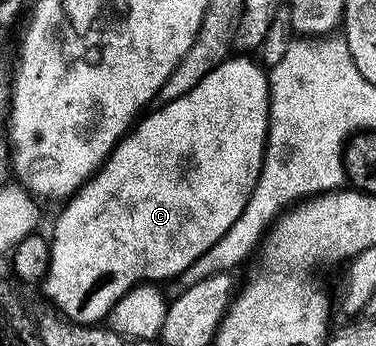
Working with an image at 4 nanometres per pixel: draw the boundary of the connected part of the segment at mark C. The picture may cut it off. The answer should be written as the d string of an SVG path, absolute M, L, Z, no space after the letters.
M245 54L230 55L229 59L215 66L215 70L211 70L211 74L207 74L207 78L200 80L187 94L174 100L166 100L160 105L162 108L154 107L148 114L142 115L128 133L117 141L104 165L68 197L64 205L66 208L58 214L57 221L53 224L49 245L49 269L43 281L45 296L54 304L50 305L65 319L86 326L100 325L115 304L127 295L134 285L148 280L153 282L169 280L172 276L187 271L192 264L194 267L200 261L201 255L211 246L215 246L215 242L219 242L219 238L223 238L227 230L231 230L235 218L243 214L255 190L255 182L259 182L265 157L265 139L269 137L269 78L266 69L256 59L254 60Z

